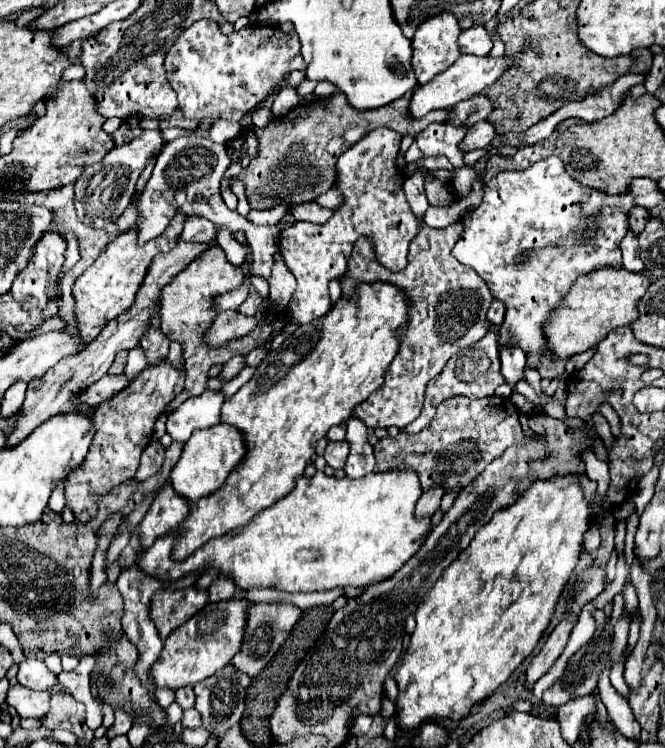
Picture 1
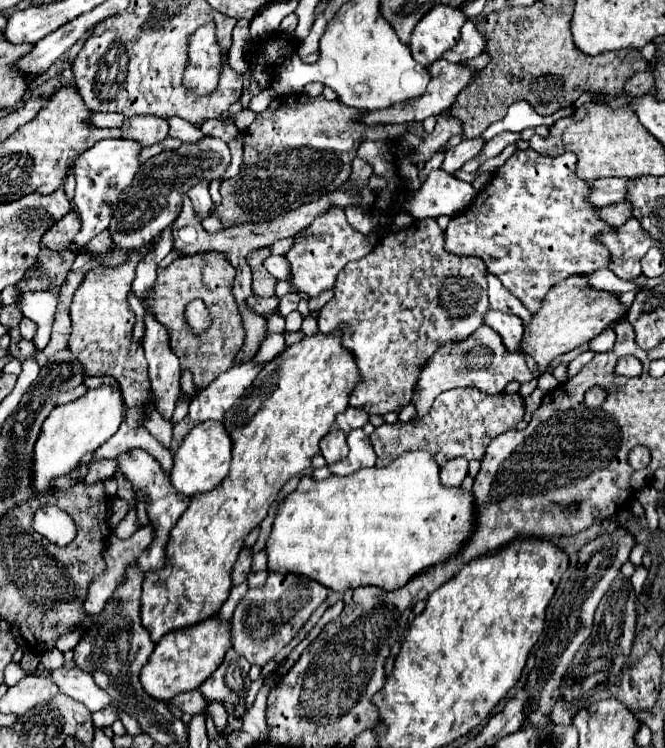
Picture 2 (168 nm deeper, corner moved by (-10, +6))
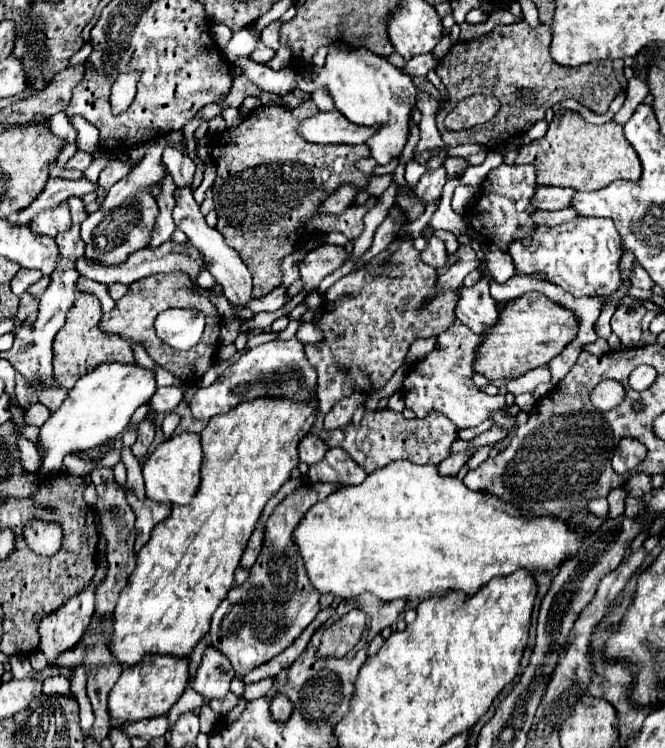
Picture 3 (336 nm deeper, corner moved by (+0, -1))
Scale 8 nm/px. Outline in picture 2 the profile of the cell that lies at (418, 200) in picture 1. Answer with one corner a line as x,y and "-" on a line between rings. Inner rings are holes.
430,217
430,219
418,219
414,225
410,225
408,229
404,231
398,231
398,233
390,233
380,245
378,249
370,251
366,257
358,259
358,261
350,261
338,275
338,281
336,281
336,291
334,291
334,297
322,307
320,311
320,317
318,317
318,329
322,333
330,333
334,329
342,329
342,343
346,349
350,349
356,357
356,363
362,371
362,383
354,389
354,395
350,395
350,407
358,407
358,409
364,409
368,415
386,415
390,411
394,413
400,413
406,405
412,403
414,399
414,393
416,393
416,385
418,385
418,379
420,379
420,373
422,369
426,367
426,363
430,361
430,357
446,343
456,343
456,341
464,341
468,339
478,327
484,325
484,315
486,311
490,311
490,303
488,303
488,281
486,281
486,275
488,275
488,269
486,265
482,263
482,259
476,259
476,257
464,257
464,255
452,255
444,249
444,231
438,227
436,219

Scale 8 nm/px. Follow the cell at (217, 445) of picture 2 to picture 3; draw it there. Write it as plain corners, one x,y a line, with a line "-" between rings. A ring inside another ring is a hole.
182,432
164,440
142,466
146,496
162,504
180,504
180,506
188,504
192,500
192,494
196,494
196,486
200,484
200,466
202,466
202,446
198,434

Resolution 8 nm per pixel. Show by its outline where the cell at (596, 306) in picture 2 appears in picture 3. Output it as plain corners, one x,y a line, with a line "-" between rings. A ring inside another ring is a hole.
528,292
520,298
506,302
500,308
498,322
480,336
472,366
488,380
518,378
528,370
546,366
568,346
568,342
576,338
576,332
578,322
572,310
560,308
540,292

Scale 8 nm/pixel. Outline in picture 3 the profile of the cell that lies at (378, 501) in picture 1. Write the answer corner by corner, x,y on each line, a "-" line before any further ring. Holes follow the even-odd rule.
392,462
372,474
368,474
368,478
358,484
358,486
344,486
340,488
336,494
330,494
324,502
318,502
316,506
312,506
308,510
308,514
302,518
302,522
298,524
298,528
294,530
294,542
300,548
300,554
304,558
306,570
308,570
308,578
314,584
314,588
320,594
334,594
340,598
352,598
358,596
362,592
370,592
374,596
378,596
384,602
392,602
396,598
404,598
404,600
426,600
432,596
444,596
448,592
464,592
468,598
472,598
472,594
476,594
484,584
488,584
494,576
508,576
514,570
540,570
540,572
552,572
558,566
562,566
566,560
574,558
578,554
578,548
582,544
582,534
586,530
584,528
572,528
568,522
560,520
560,518
536,518
530,512
524,512
516,506
512,506
510,502
496,498
494,494
488,492
474,492
468,490
456,476
440,476
436,466
416,466
412,462

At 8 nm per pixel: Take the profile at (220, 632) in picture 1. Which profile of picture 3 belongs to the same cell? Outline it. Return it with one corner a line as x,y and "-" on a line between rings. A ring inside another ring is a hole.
146,656
142,664
124,668
118,682
108,694
108,714
110,726
122,728
126,722
138,722
144,718
156,718
166,714
182,696
188,686
188,658
172,656
-
142,668
148,670
142,670

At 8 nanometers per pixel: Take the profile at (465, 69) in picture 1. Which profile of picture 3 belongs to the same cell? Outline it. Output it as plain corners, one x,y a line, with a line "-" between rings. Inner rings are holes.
338,110
318,112
298,126
298,134
312,144
364,144
374,132
376,126
356,126

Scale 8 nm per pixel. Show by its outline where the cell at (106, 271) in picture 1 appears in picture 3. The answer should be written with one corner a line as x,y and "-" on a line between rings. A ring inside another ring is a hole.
82,292
80,298
74,302
72,310
66,314
66,324
54,338
52,352
54,352
54,380
62,388
72,388
78,378
92,372
100,362
134,362
134,354
128,342
120,336
108,336
98,328
102,310
98,298
92,294

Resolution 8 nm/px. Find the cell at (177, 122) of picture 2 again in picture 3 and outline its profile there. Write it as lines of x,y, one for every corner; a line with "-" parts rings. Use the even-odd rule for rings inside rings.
166,146
162,162
164,162
168,174
172,174
176,186
188,186
188,184
192,184
192,176
194,176
196,164
190,160
188,154
184,154
184,152
176,150
176,148

